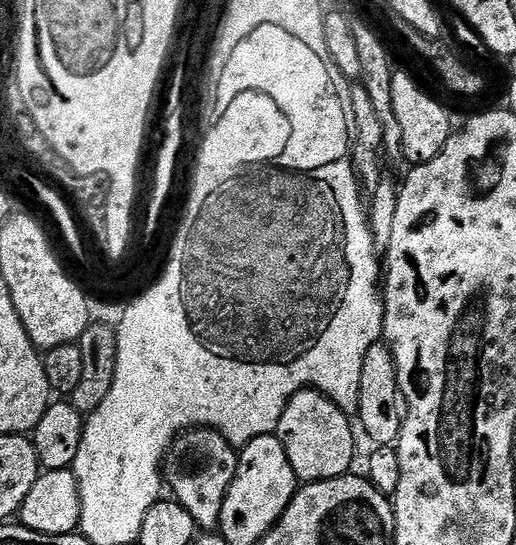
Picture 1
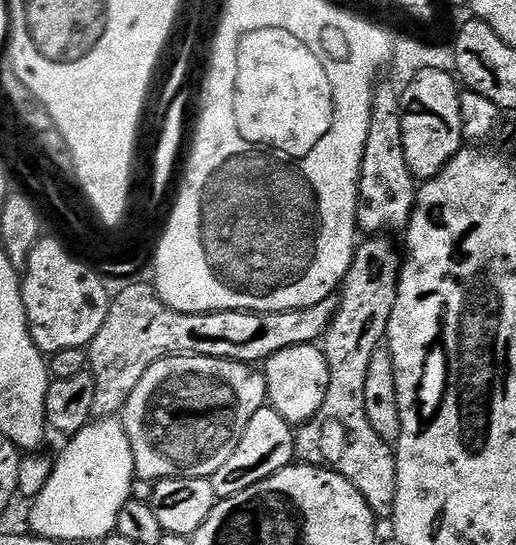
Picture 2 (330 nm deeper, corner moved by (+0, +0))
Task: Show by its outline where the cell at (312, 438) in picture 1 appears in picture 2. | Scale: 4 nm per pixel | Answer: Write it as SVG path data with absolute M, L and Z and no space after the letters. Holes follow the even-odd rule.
M316 344L286 346L286 350L278 350L278 354L263 361L262 371L268 391L267 403L286 423L293 426L307 424L318 410L322 410L326 390L330 390L330 366L324 357L323 347Z

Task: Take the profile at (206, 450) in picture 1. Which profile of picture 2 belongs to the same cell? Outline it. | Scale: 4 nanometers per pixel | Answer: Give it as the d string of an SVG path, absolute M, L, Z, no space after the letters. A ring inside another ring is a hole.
M167 356L134 386L122 413L136 474L142 480L210 478L238 450L250 418L268 399L263 371L209 356Z

